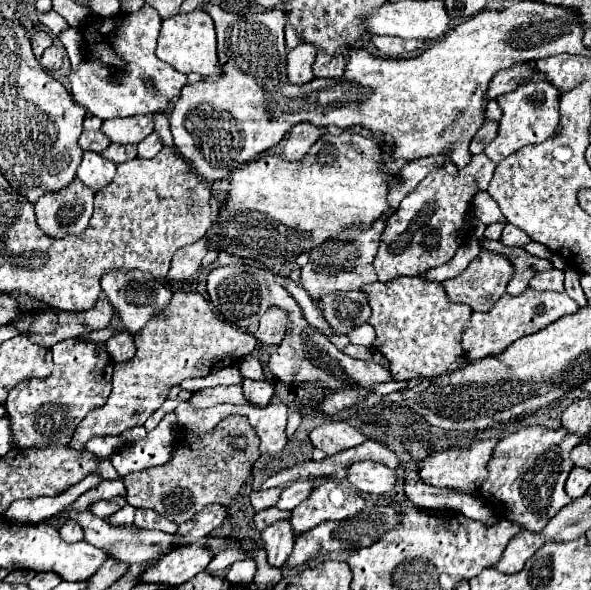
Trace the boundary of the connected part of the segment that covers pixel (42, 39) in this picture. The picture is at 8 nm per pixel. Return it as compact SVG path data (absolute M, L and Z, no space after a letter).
M40 30L40 32L36 32L36 34L32 36L32 48L34 48L36 58L40 58L48 46L52 46L52 36L50 36L48 32Z

